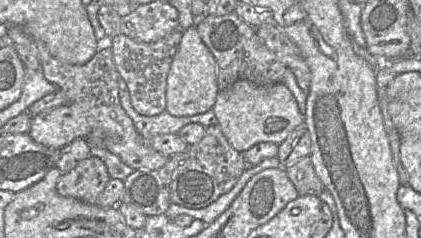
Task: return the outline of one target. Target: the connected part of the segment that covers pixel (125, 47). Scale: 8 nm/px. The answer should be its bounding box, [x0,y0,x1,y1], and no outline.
[112,30,184,116]

